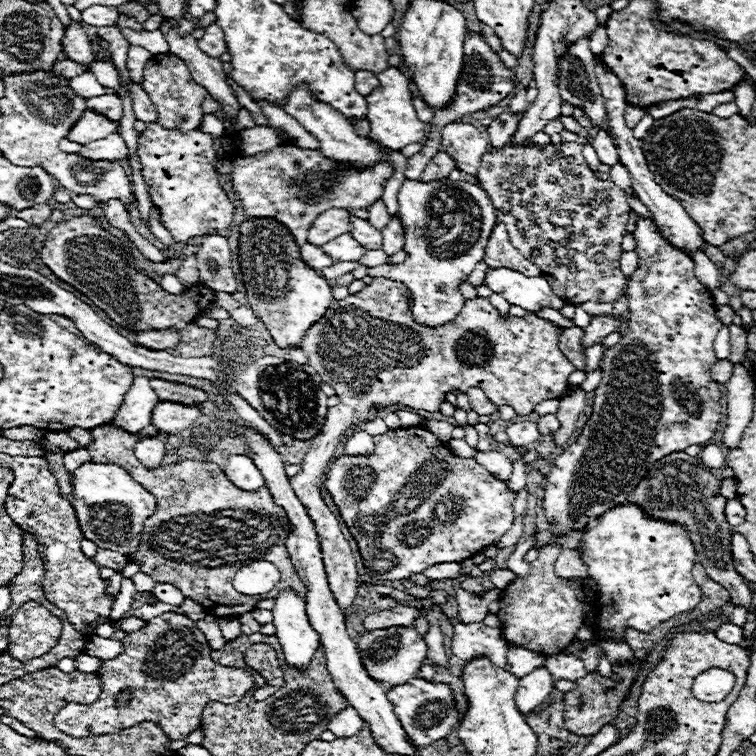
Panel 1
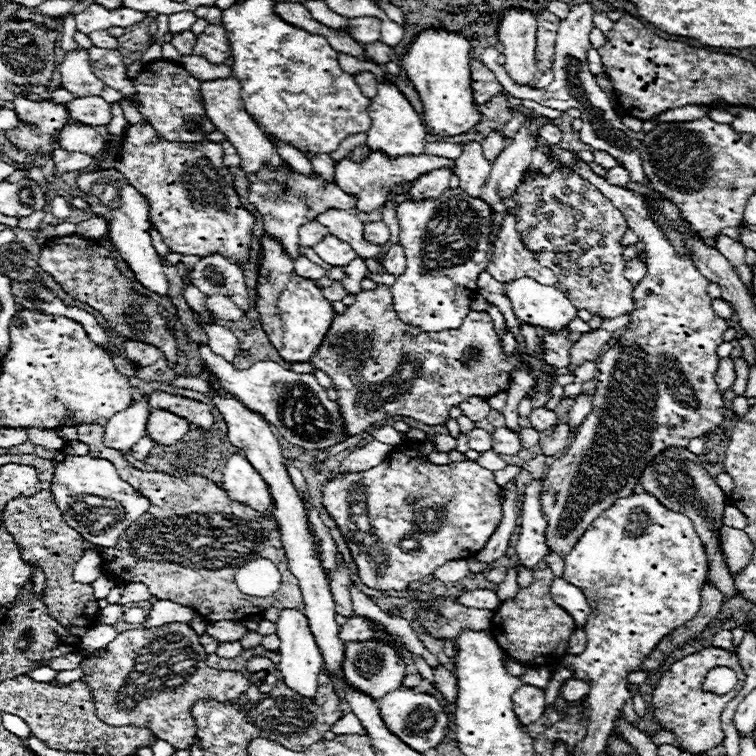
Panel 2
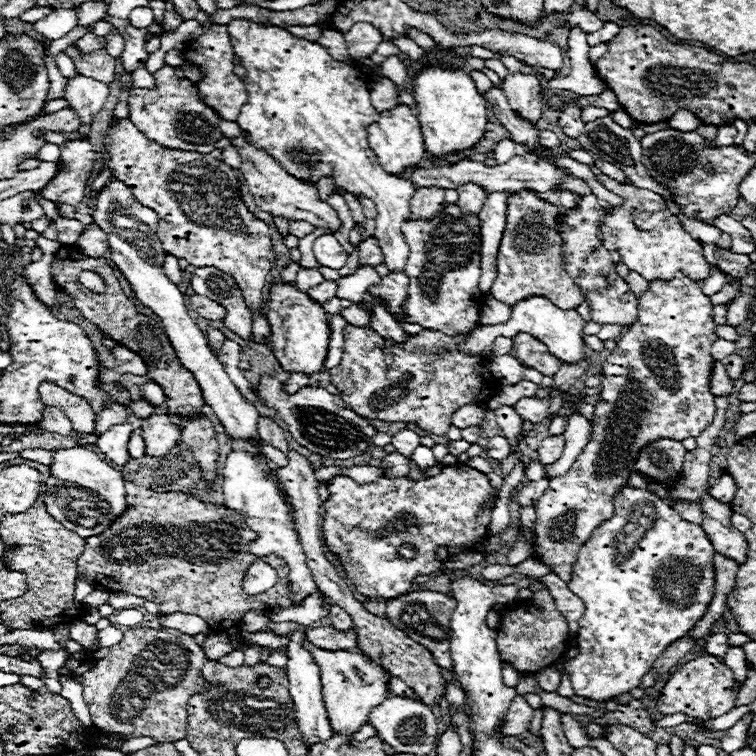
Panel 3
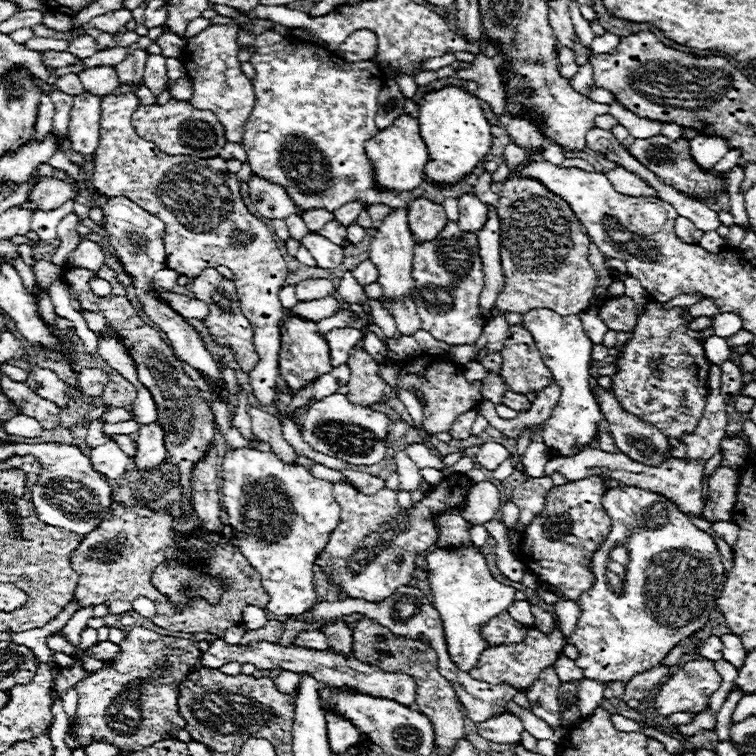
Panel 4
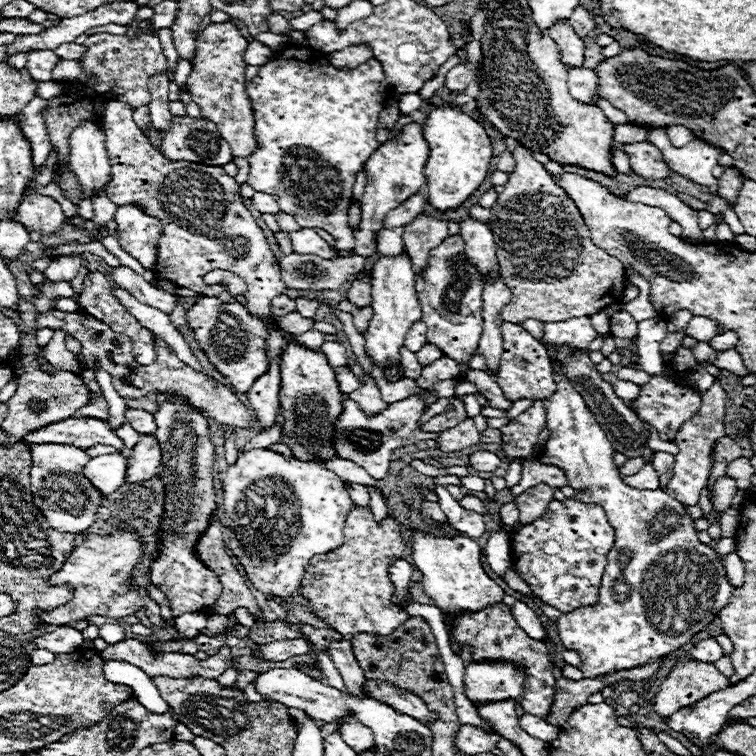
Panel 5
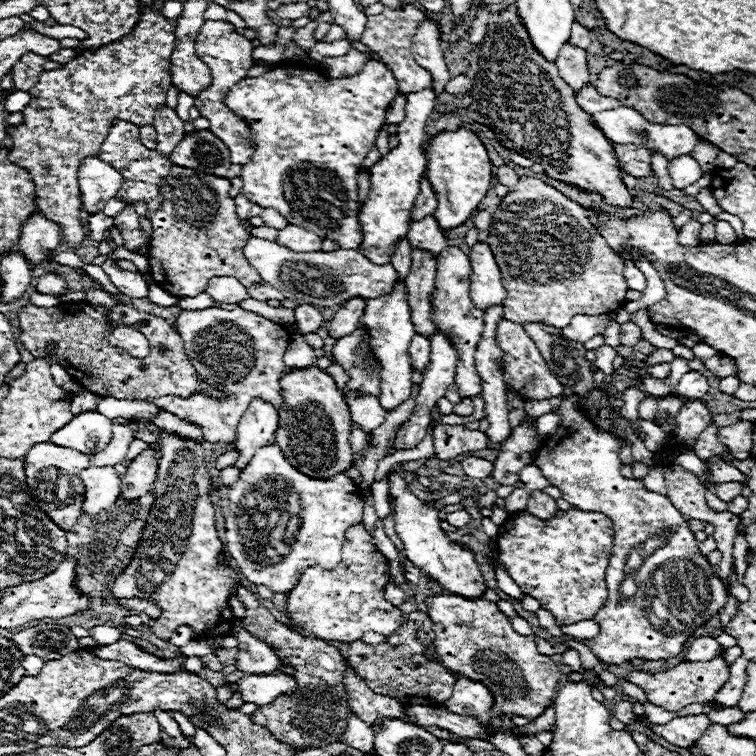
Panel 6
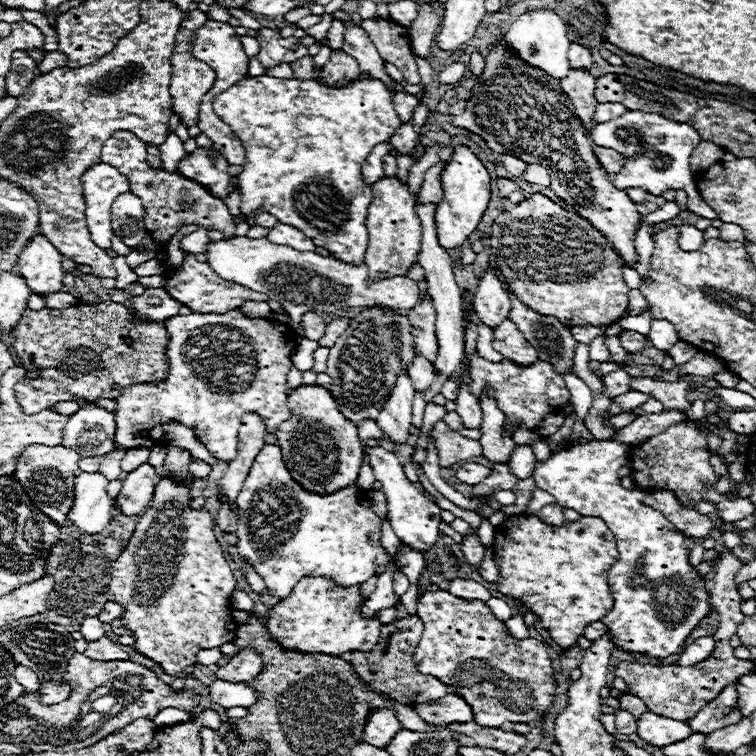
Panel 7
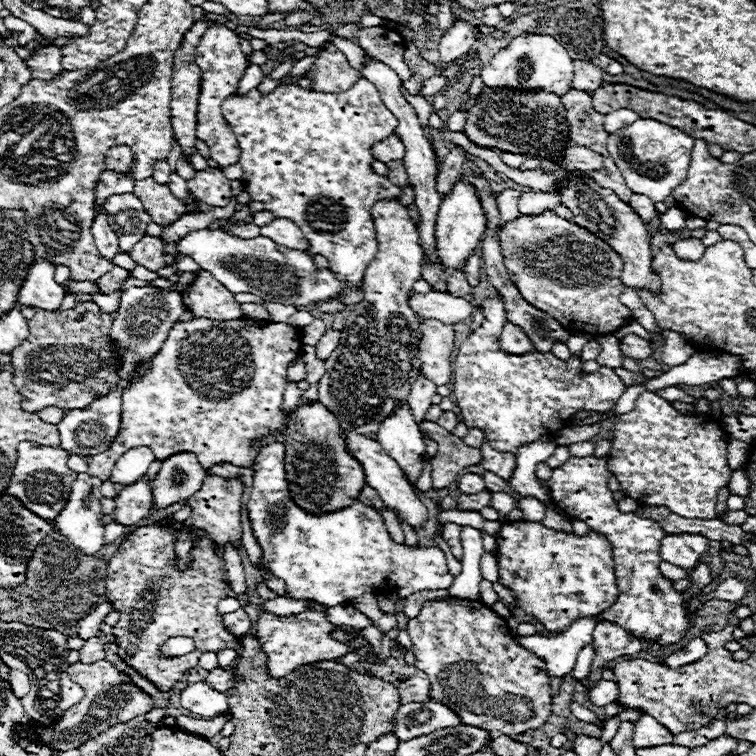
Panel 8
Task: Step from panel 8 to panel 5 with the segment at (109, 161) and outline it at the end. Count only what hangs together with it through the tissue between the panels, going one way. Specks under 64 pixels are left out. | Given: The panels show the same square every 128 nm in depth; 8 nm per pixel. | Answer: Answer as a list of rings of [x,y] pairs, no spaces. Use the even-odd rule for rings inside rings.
[[[110,100],[104,104],[104,114],[100,118],[100,126],[104,128],[106,134],[106,154],[110,160],[110,182],[106,186],[106,196],[114,202],[114,204],[136,204],[142,206],[144,212],[148,212],[148,216],[156,216],[162,224],[164,224],[164,236],[160,238],[158,244],[158,262],[156,262],[156,274],[160,278],[168,278],[172,282],[176,282],[178,286],[190,288],[194,292],[202,292],[202,278],[206,272],[210,270],[230,270],[234,274],[238,274],[244,282],[246,282],[246,304],[244,308],[250,314],[262,316],[270,326],[270,334],[266,338],[266,354],[270,358],[270,366],[268,372],[262,374],[252,388],[248,390],[248,404],[256,416],[258,428],[268,428],[276,422],[278,418],[278,408],[280,408],[280,366],[278,366],[278,352],[284,348],[284,344],[288,344],[290,336],[286,330],[280,328],[278,318],[270,312],[270,302],[272,298],[276,298],[278,294],[282,294],[286,290],[282,278],[280,278],[280,270],[276,264],[276,256],[264,236],[264,230],[258,226],[256,218],[246,210],[246,206],[242,204],[242,196],[240,196],[240,184],[228,176],[224,172],[222,166],[206,166],[206,164],[198,164],[198,162],[174,162],[162,156],[160,150],[156,150],[148,138],[138,130],[134,118],[134,108],[126,102],[120,100]]]

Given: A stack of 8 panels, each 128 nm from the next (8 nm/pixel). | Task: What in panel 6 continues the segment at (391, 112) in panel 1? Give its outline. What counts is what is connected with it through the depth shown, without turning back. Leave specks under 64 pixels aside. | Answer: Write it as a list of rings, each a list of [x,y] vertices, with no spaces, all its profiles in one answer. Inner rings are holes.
[[[422,88],[418,92],[406,94],[406,116],[398,126],[400,144],[392,148],[386,156],[382,156],[370,168],[370,192],[360,210],[360,228],[362,228],[362,244],[360,252],[368,256],[374,264],[388,264],[390,256],[394,254],[394,244],[398,238],[406,236],[408,226],[412,226],[410,210],[420,192],[420,180],[426,170],[426,150],[422,148],[426,142],[426,122],[430,112],[434,110],[437,101],[434,88]]]

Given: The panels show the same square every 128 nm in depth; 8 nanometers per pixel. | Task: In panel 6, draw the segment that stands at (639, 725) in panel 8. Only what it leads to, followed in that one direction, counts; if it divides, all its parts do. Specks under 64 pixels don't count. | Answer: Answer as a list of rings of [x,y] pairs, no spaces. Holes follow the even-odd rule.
[[[706,714],[698,716],[680,716],[670,720],[666,726],[652,726],[652,730],[664,736],[668,742],[685,749],[694,746],[694,742],[710,728],[710,718]]]

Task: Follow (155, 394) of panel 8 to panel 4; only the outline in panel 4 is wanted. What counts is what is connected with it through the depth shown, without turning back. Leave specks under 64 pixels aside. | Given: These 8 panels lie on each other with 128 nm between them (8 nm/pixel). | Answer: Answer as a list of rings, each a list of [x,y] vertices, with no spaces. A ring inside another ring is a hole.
[[[206,268],[204,272],[200,272],[194,282],[190,284],[190,290],[194,292],[194,296],[198,300],[204,300],[210,308],[210,316],[204,320],[204,324],[208,326],[210,334],[214,336],[214,340],[220,344],[220,346],[230,346],[234,350],[234,356],[236,356],[236,362],[240,364],[240,370],[244,372],[250,372],[258,360],[258,354],[254,350],[254,344],[252,344],[252,338],[254,338],[254,330],[252,330],[252,324],[246,320],[246,316],[242,314],[240,310],[240,302],[238,302],[238,294],[236,294],[236,286],[234,286],[234,280],[222,276],[218,270],[214,268]]]

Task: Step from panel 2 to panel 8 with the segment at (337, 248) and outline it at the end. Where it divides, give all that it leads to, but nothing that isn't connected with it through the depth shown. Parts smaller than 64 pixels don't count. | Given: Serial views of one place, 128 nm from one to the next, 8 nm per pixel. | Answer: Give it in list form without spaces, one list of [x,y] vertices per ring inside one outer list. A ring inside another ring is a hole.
[[[276,218],[272,224],[262,226],[262,236],[268,236],[272,242],[286,246],[286,248],[296,248],[296,250],[308,250],[310,242],[304,238],[302,230],[286,218]]]

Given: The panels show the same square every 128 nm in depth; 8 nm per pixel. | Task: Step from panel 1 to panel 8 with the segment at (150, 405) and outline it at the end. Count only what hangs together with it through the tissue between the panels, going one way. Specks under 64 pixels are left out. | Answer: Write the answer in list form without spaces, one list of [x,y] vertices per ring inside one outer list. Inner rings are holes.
[[[78,474],[78,478],[72,482],[72,492],[68,498],[66,508],[60,512],[60,516],[54,520],[54,528],[66,536],[82,554],[96,554],[104,544],[104,514],[102,514],[102,492],[100,492],[102,480],[90,474]]]

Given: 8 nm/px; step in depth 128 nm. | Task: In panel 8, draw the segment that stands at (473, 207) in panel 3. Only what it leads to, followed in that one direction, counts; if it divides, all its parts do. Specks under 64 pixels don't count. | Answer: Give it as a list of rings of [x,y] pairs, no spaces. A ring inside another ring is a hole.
[[[500,294],[490,296],[480,304],[480,310],[484,312],[482,326],[460,344],[458,356],[454,360],[454,396],[456,396],[456,406],[460,408],[460,420],[466,426],[480,428],[490,440],[492,448],[496,448],[498,452],[516,454],[520,444],[540,440],[544,434],[556,434],[572,420],[574,412],[578,410],[606,412],[616,404],[616,400],[626,390],[626,384],[620,380],[620,376],[616,376],[616,372],[606,366],[602,368],[602,372],[580,376],[578,372],[582,368],[582,362],[574,356],[566,364],[554,354],[532,352],[532,354],[524,354],[524,366],[520,366],[520,356],[510,356],[506,352],[500,352],[500,346],[498,346],[500,332],[508,322],[504,298]]]

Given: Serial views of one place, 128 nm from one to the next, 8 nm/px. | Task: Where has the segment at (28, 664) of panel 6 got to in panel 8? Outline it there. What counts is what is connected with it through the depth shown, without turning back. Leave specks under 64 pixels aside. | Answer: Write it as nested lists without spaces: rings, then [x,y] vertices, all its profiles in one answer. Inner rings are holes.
[[[10,670],[8,682],[12,684],[12,692],[16,692],[16,696],[20,698],[24,698],[30,692],[30,678],[20,670]]]

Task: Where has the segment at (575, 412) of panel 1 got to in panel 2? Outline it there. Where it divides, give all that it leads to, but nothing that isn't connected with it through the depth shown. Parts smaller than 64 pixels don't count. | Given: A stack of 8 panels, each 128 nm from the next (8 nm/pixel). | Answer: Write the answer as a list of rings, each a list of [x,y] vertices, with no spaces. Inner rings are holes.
[[[566,422],[556,424],[556,428],[548,436],[548,440],[540,440],[540,448],[542,448],[544,456],[556,456],[556,454],[564,452],[572,442],[570,436],[572,436],[572,430],[570,430],[570,426]]]

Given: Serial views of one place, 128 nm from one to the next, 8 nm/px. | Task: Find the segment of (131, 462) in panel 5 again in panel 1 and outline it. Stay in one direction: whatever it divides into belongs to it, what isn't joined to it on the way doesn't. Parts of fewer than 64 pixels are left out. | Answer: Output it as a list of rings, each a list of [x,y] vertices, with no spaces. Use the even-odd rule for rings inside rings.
[[[158,402],[152,412],[152,426],[164,434],[176,434],[190,428],[192,422],[202,414],[202,406],[180,404],[180,402]]]

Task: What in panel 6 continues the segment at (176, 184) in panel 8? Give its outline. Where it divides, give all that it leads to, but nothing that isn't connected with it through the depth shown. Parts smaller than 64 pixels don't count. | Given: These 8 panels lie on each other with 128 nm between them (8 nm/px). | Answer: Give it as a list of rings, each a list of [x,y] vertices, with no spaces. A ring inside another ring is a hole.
[[[166,104],[156,108],[154,112],[154,128],[158,132],[158,152],[162,156],[168,156],[172,148],[184,138],[184,124],[178,118],[174,108],[168,108]]]

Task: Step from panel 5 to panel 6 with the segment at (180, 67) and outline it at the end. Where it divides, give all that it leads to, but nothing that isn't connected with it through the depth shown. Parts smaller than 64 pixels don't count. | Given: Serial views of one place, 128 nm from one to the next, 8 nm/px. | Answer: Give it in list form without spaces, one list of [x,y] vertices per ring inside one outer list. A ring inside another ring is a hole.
[[[179,92],[177,97],[177,107],[176,107],[176,113],[178,114],[178,117],[183,121],[186,122],[189,119],[189,109],[194,106],[194,100],[192,97],[187,95],[184,92]]]

